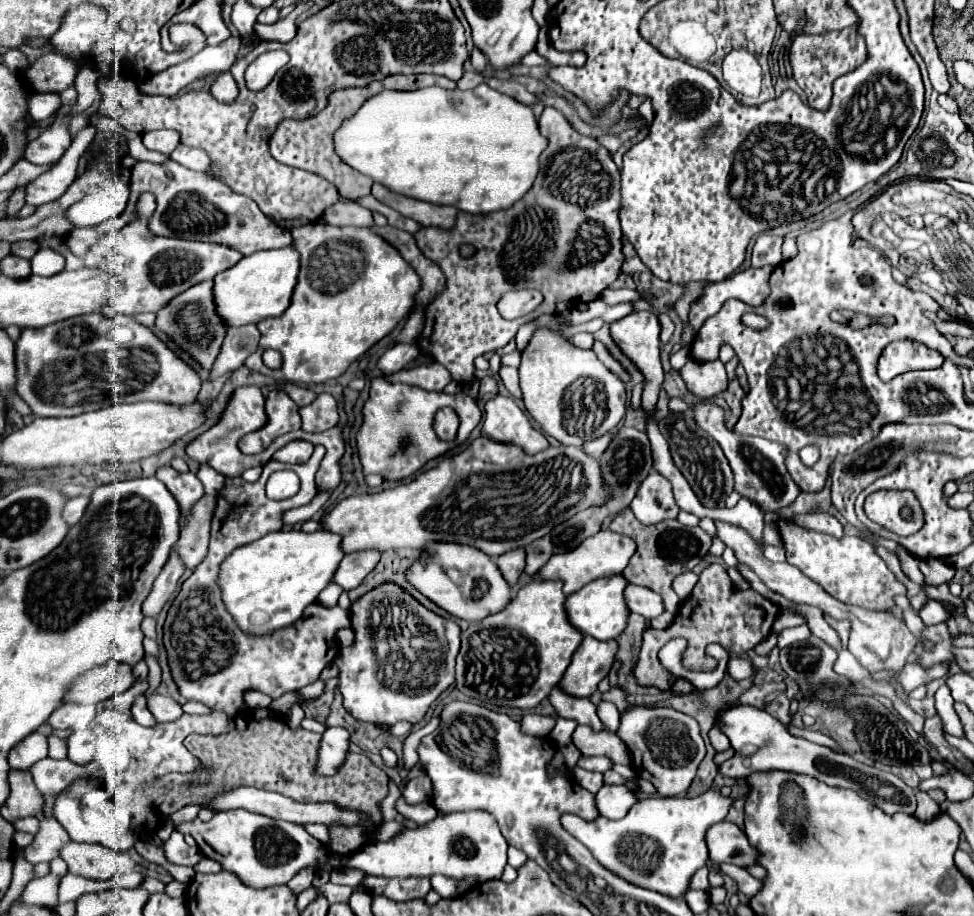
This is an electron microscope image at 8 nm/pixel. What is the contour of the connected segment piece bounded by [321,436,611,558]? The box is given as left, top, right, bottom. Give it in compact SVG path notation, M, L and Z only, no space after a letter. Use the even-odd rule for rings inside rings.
M479 436L469 446L445 460L435 468L419 474L407 484L387 488L377 494L359 494L341 500L331 514L321 520L321 528L343 534L343 552L357 552L377 548L381 552L391 548L423 548L425 544L437 542L459 542L481 548L487 556L497 558L509 550L529 546L557 524L573 518L579 510L591 508L593 504L605 504L611 492L605 492L601 480L601 462L583 452L581 446L557 446L537 454L527 454L515 444L495 442Z

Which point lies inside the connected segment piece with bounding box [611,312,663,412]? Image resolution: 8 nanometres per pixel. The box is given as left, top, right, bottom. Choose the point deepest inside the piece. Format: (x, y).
(637, 334)

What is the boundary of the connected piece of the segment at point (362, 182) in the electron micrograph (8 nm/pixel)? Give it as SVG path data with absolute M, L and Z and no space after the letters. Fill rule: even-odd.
M395 74L395 76L387 76L381 82L373 82L365 88L349 88L349 90L339 90L333 92L333 96L329 98L329 104L323 112L319 112L317 116L309 116L305 120L283 120L279 124L279 128L275 130L273 138L271 138L271 156L275 160L279 160L281 164L287 166L301 166L303 170L315 172L319 176L323 176L325 180L329 180L341 200L349 200L355 202L361 196L371 194L371 186L373 180L361 172L357 172L355 168L351 168L349 164L345 164L337 152L335 152L335 144L333 144L333 134L339 128L339 124L343 124L343 120L347 120L349 116L353 116L353 112L357 112L357 108L361 108L361 104L369 98L373 98L375 94L383 92L383 90L419 90L419 88L427 88L427 86L441 86L441 88L455 88L457 84L449 78L443 76L429 76L429 74L419 74L419 76L403 76L403 74Z

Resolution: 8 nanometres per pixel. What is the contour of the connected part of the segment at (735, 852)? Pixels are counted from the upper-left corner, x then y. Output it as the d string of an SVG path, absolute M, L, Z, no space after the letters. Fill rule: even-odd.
M717 822L705 834L705 844L709 848L709 860L717 864L753 866L757 860L757 850L749 844L747 836L733 822Z

